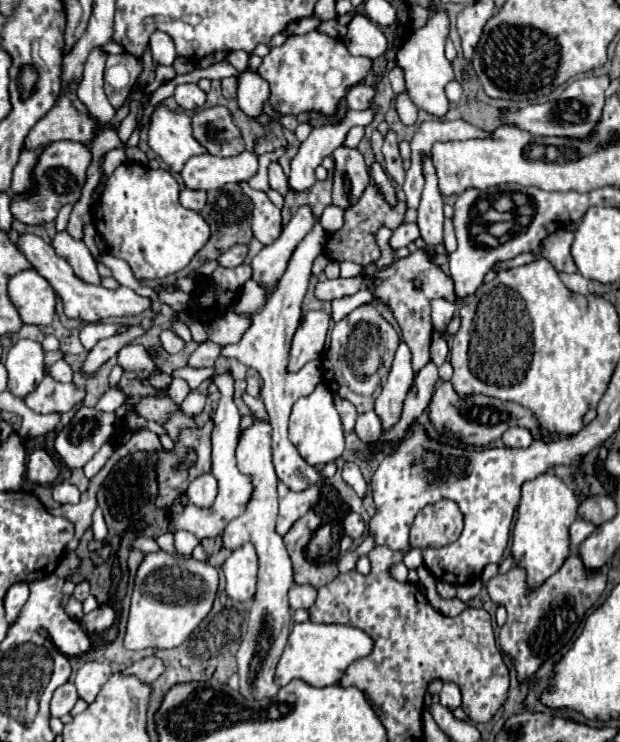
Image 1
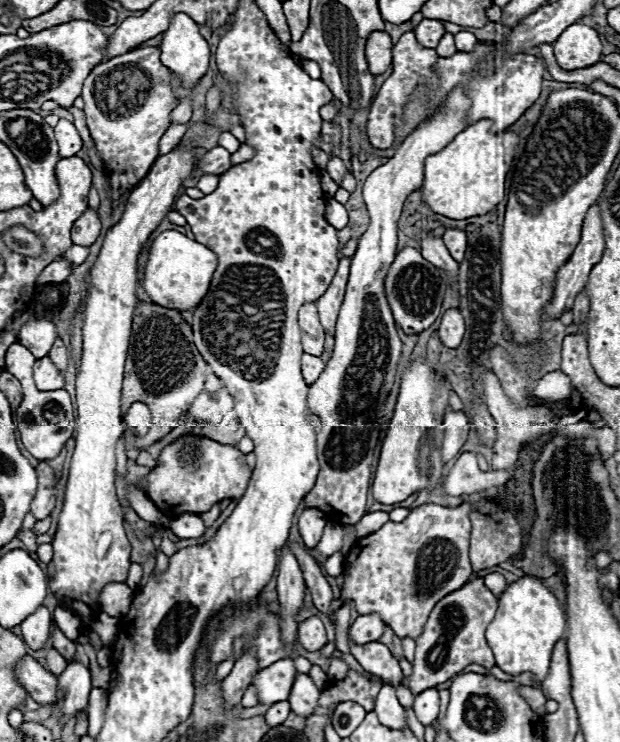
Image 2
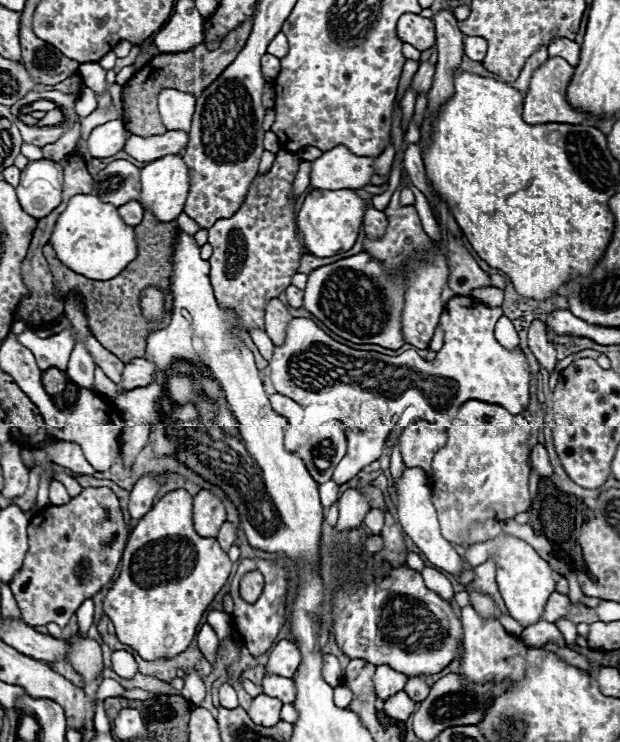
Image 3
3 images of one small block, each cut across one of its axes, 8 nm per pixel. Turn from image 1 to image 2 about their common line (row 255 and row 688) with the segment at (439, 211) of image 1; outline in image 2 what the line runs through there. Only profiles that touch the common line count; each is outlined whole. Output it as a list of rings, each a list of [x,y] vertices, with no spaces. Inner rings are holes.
[[[428,688],[424,692],[420,692],[416,696],[416,702],[414,702],[414,712],[418,716],[418,720],[428,726],[436,720],[438,716],[438,710],[440,710],[440,696],[438,696],[438,690],[436,688]]]

